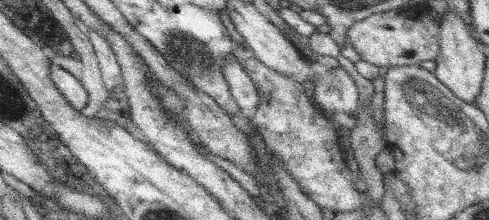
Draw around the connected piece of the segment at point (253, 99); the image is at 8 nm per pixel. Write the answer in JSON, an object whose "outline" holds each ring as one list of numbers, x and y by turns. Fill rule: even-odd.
{"outline":[[233,53,222,64,222,71,234,101,244,115,251,118,259,102,259,93,252,78]]}

